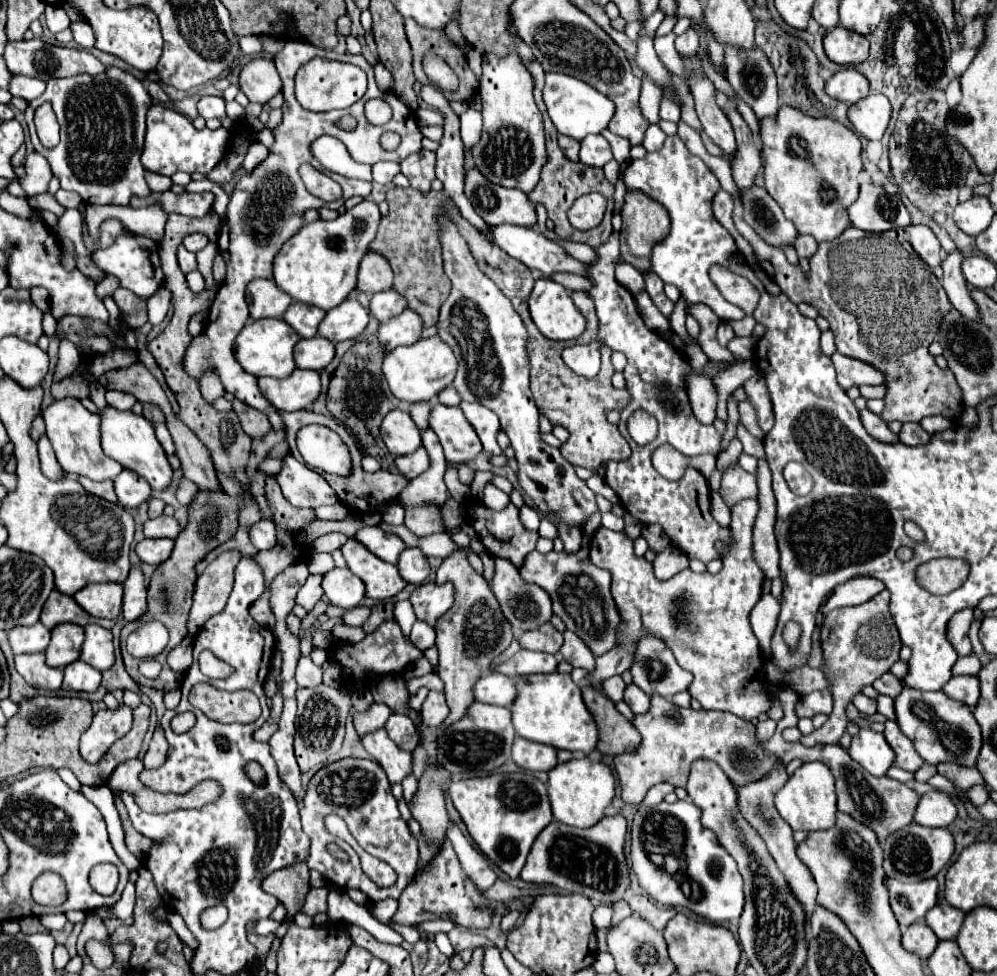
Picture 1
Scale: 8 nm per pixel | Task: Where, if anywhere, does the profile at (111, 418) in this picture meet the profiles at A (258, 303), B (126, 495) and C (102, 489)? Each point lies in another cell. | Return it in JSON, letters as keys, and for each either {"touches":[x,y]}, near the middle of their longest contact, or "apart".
{"A":"apart","B":{"touches":[139,477]},"C":"apart"}

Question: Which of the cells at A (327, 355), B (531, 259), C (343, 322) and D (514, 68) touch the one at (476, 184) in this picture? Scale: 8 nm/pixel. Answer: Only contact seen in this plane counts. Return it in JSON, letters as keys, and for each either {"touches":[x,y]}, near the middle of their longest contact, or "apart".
{"A":"apart","B":{"touches":[512,224]},"C":"apart","D":{"touches":[499,184]}}

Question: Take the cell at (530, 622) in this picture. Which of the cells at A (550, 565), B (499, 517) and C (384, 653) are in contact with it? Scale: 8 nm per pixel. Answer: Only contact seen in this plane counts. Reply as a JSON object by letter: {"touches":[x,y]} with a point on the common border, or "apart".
{"A":{"touches":[538,586]},"B":{"touches":[508,560]},"C":"apart"}

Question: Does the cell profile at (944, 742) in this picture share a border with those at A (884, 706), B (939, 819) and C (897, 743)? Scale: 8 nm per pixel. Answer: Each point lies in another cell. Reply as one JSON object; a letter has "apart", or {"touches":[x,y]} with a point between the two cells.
{"A":{"touches":[894,710]},"B":"apart","C":{"touches":[910,740]}}

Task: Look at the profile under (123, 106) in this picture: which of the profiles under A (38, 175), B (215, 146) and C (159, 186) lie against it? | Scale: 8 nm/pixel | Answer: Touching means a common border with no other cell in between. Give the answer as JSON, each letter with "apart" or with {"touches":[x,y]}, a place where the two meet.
{"A":{"touches":[44,158]},"B":{"touches":[144,137]},"C":{"touches":[146,182]}}

